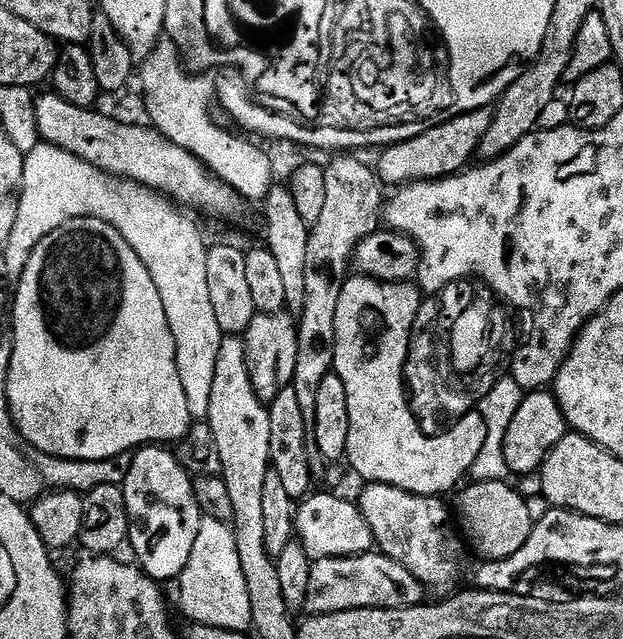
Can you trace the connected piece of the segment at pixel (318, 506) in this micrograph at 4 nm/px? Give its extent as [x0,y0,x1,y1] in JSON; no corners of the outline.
[295,493,376,559]

